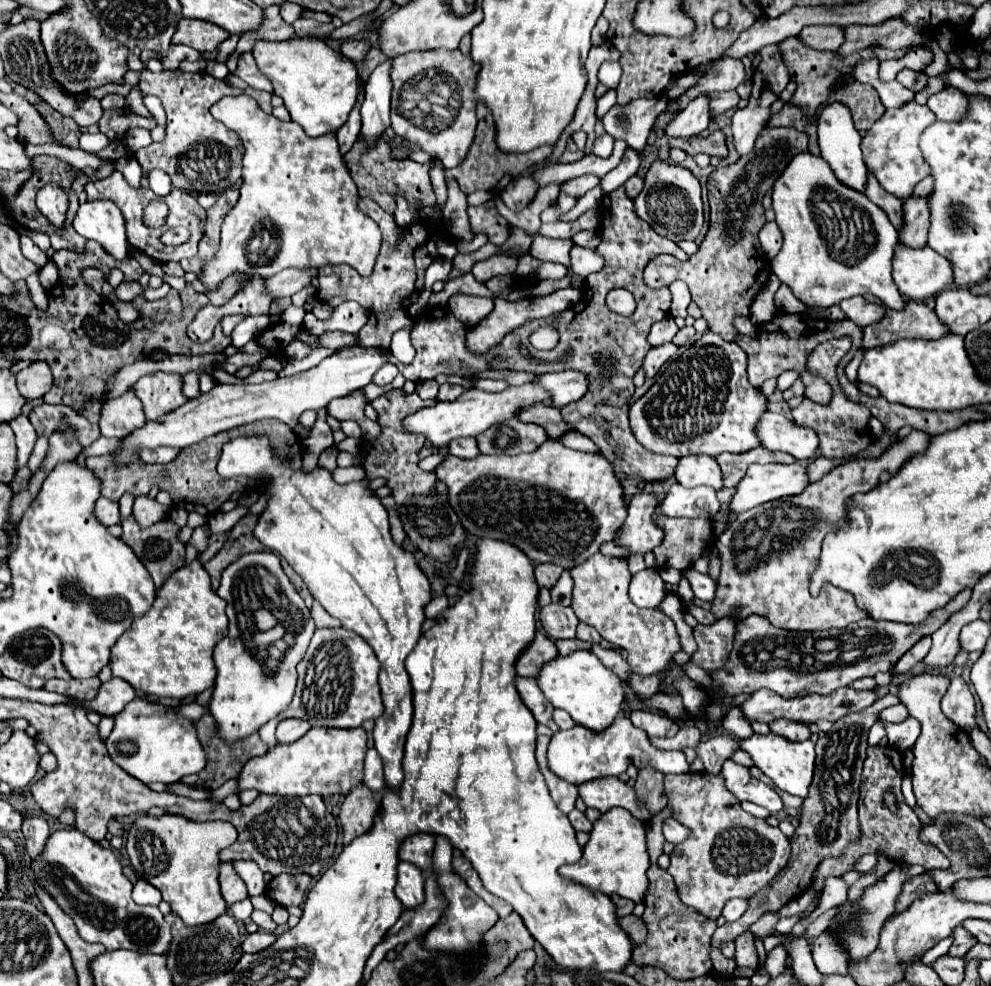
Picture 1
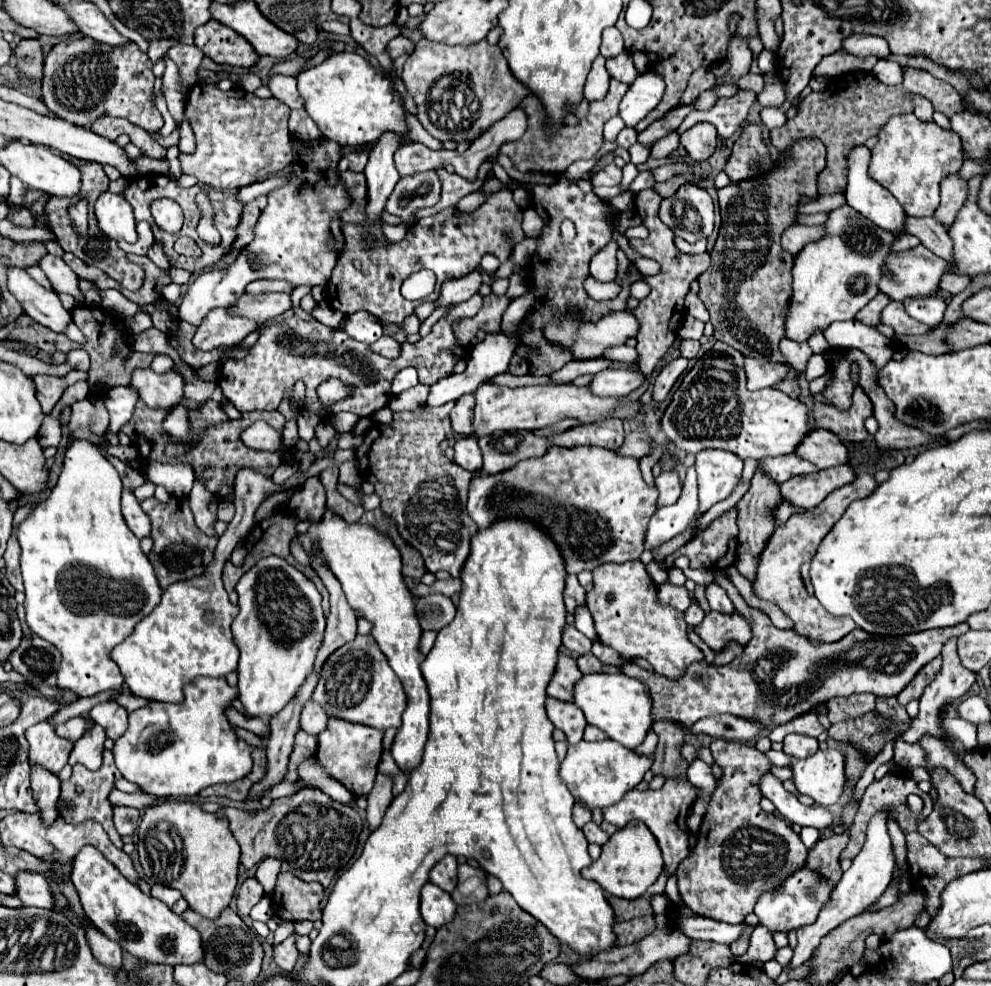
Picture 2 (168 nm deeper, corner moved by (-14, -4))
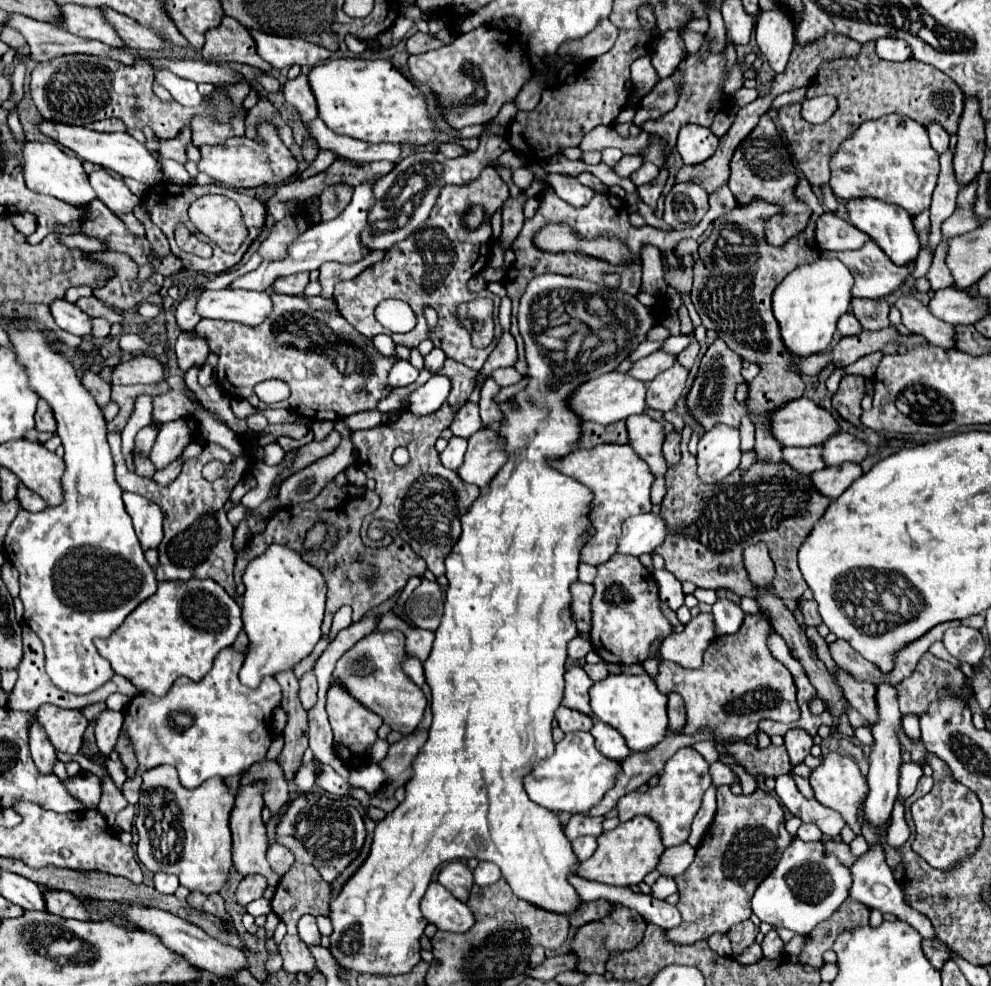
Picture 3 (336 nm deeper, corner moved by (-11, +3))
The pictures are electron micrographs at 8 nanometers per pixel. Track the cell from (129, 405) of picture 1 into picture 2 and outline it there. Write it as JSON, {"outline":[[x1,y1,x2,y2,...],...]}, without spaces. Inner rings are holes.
{"outline":[[178,405,176,409,172,409,168,413,168,417,162,421,162,429,168,433,168,435,174,435,178,439,186,439,190,435,190,429,188,429,188,417,186,417,186,409,182,405]]}

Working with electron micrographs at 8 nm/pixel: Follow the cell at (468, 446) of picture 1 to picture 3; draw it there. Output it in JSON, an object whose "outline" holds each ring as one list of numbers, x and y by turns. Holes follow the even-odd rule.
{"outline":[[453,436,453,438,449,440,449,446,439,454,439,460,441,460,441,464,443,464,445,468,457,470,457,468,463,464,465,450,467,450,467,440]]}

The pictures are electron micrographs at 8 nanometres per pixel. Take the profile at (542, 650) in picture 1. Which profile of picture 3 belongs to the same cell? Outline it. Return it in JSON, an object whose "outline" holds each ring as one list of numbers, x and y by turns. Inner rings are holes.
{"outline":[[573,666,565,672,565,696,563,696,563,706,583,712,591,718,595,718,591,706,589,706,589,688,593,686,593,680,585,674,583,668]]}

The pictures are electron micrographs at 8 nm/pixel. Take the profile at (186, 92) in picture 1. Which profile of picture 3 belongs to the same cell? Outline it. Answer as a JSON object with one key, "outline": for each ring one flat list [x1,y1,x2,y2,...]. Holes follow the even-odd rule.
{"outline":[[263,122,257,126,261,138,265,140,265,146,257,144,249,138,229,138,221,146,203,146,201,148,201,162,199,170,215,178,219,184,233,186,233,188,257,188,257,186,269,186,269,184,283,184,297,176,297,160,289,152,289,148,281,142,277,130]]}

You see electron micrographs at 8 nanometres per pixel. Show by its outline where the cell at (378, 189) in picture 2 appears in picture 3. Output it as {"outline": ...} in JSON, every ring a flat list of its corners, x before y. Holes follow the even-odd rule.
{"outline":[[373,184,357,186,353,192,351,204,345,208,345,212,341,216,337,216,335,220,329,220,329,222,317,222,317,224,309,226,309,230,305,234,297,236,295,242,291,242,291,246,287,248,287,256,283,260,263,260,263,264,257,270,235,278,227,288,231,288,231,290,269,290,271,282,275,282,277,278,297,274,297,272,317,270,323,262,335,260,335,262,349,264,349,262,361,260,369,252,367,252,367,248,361,246,359,234,361,234,363,226,367,226,367,212,373,206,373,202,375,202]]}

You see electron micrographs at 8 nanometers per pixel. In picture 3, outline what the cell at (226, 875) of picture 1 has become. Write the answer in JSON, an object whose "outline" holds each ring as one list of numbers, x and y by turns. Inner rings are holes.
{"outline":[[247,876,247,878,241,880,239,890,235,894,237,896,237,902,241,906,247,906,249,902,261,898,263,892,265,892,265,888,267,888,267,880,263,876]]}

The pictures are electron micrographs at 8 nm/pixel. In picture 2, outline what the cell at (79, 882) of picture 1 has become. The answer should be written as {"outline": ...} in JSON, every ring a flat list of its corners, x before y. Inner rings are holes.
{"outline":[[84,845,78,857,72,861,70,871,72,883,80,895,84,913,88,919,112,941,116,941,124,951,140,961,168,963,168,965,192,965,202,961,202,943,194,927,184,923,176,913,172,913,162,901,146,895,138,885,126,881,114,863,106,861,98,849]]}

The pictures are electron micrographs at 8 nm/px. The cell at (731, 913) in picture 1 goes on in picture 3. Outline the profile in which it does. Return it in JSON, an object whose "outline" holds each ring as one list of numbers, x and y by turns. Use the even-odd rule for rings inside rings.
{"outline":[[793,836,791,846,783,850,783,858,775,870,757,886,753,896,753,912,761,922,807,936,847,900,851,882,851,870,843,866,839,858,827,854,823,850,823,842,803,842]]}

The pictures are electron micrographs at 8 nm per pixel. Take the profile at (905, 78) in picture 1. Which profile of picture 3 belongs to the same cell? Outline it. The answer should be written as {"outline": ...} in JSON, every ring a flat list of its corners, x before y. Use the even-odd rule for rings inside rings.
{"outline":[[875,42,863,44,857,56,851,58,841,56,835,62,823,62,815,76,815,86,807,88,805,98,815,98,823,94,831,94,839,102,837,112,823,124,805,122,801,118,799,102,783,106,779,110,779,122,791,144,795,166,813,186,823,186,829,182,831,176,829,160,837,152,839,144,853,132,853,126,859,126,865,120,875,120,887,114,899,114,919,122,925,128,931,122,939,122,947,130,947,134,955,134,965,100,965,94,951,78,947,78,947,74,925,72,925,80,917,80,917,66,913,62,897,64,879,58,875,52]]}

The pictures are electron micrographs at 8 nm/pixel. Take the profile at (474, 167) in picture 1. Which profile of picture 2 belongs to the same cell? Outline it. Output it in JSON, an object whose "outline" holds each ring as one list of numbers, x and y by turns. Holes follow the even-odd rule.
{"outline":[[612,79,612,81,610,81,610,91,608,91,608,95,606,95,602,101,592,101,592,103,590,103,588,119,580,121,578,127,566,127,566,129,562,129,562,133,558,133,556,137,550,137,550,139,546,139,544,133,542,133,542,123,540,123,540,121,544,119,544,117,542,117,542,115,544,115,542,105,540,105,538,99,532,97,532,95,524,97,518,107,528,115,528,129,526,129,526,133,524,133,524,137,522,137,520,141,508,141,508,143,504,143,504,145,500,147,502,155,510,157,512,163,514,163,514,169,522,169,524,173,532,169,532,171,556,173,556,175,560,175,570,163,574,163,574,161,578,161,578,159,594,159,594,157,598,155,602,143,604,143,604,139,602,139,602,125,604,125,610,117,618,115,618,105,620,105,620,101,622,101,626,89,628,89,628,85,624,85,624,83]]}

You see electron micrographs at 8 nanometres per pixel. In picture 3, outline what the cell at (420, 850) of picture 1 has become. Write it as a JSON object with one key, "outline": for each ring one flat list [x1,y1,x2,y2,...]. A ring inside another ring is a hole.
{"outline":[[449,862,439,872,439,882,461,902,467,902,473,888,473,872,465,862]]}

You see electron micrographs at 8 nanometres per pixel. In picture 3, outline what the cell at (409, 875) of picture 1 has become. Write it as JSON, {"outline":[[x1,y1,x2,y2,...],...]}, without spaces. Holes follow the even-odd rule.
{"outline":[[437,882,429,884,421,900,421,912,427,918,427,922,435,924,439,930,445,932,463,934,471,930,471,926,475,924,471,910]]}

